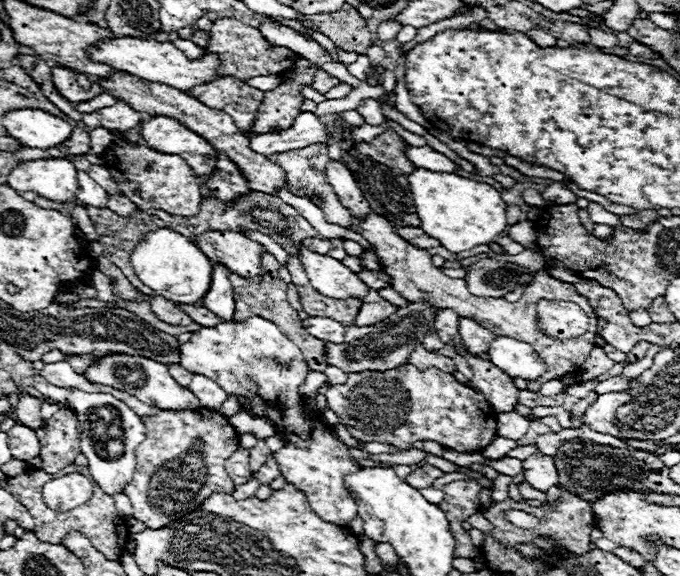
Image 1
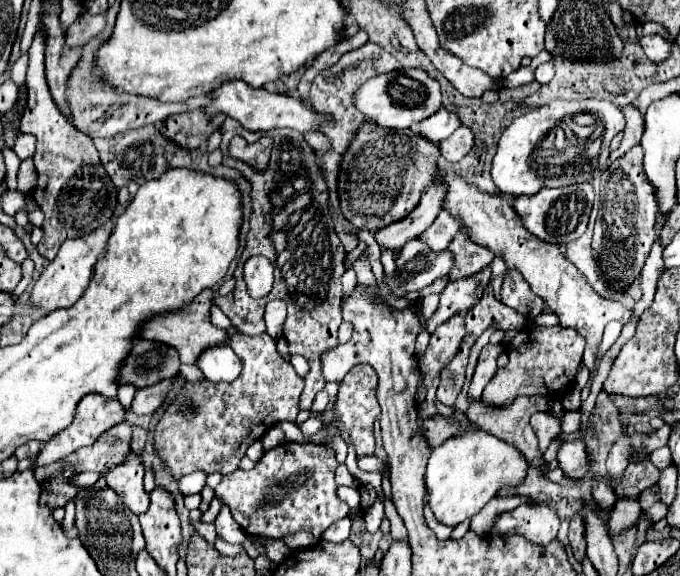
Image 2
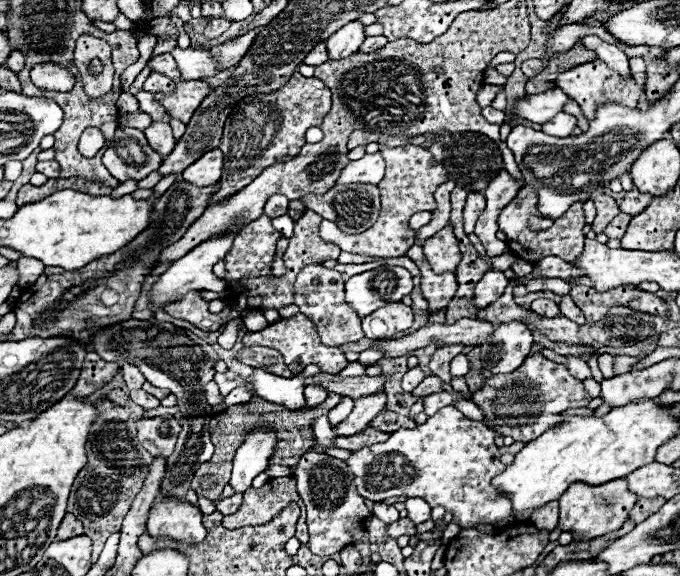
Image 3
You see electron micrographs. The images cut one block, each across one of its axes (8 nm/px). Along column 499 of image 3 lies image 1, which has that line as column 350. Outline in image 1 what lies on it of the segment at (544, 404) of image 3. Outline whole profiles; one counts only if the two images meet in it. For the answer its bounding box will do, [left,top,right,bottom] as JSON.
[326,364,496,452]

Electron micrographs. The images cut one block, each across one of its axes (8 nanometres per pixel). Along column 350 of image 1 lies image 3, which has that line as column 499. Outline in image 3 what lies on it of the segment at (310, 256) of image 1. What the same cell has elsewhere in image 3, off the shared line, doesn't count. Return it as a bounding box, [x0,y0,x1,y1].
[474,270,508,308]

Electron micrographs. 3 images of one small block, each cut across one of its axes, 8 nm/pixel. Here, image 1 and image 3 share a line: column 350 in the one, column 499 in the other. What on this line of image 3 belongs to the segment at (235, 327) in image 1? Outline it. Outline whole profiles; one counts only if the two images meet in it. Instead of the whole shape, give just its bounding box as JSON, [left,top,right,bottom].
[346,406,512,528]

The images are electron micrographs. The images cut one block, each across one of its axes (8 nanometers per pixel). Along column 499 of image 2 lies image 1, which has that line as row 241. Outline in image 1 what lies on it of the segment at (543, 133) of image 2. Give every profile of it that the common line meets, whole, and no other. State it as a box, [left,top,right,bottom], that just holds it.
[130,228,214,304]

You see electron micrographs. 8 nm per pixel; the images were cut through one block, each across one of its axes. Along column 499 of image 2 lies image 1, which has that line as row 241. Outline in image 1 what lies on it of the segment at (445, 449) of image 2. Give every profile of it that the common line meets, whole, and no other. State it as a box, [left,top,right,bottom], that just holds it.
[408,168,508,254]

